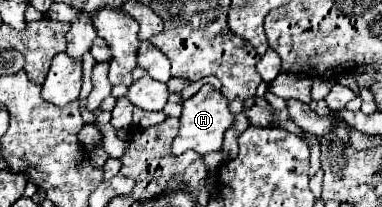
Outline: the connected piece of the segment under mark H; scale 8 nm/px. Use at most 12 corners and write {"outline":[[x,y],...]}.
{"outline":[[205,84],[183,102],[173,154],[223,148],[235,122],[227,98]]}

